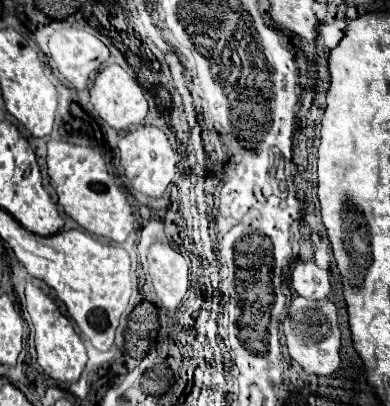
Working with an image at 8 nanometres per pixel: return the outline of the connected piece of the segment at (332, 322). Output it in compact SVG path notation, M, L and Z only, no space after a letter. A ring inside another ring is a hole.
M296 298L290 304L290 310L286 314L286 320L282 322L284 336L286 336L286 346L290 356L304 368L308 374L316 376L330 376L332 372L338 370L340 366L340 328L338 328L338 312L336 304L332 300L306 300L306 298Z

